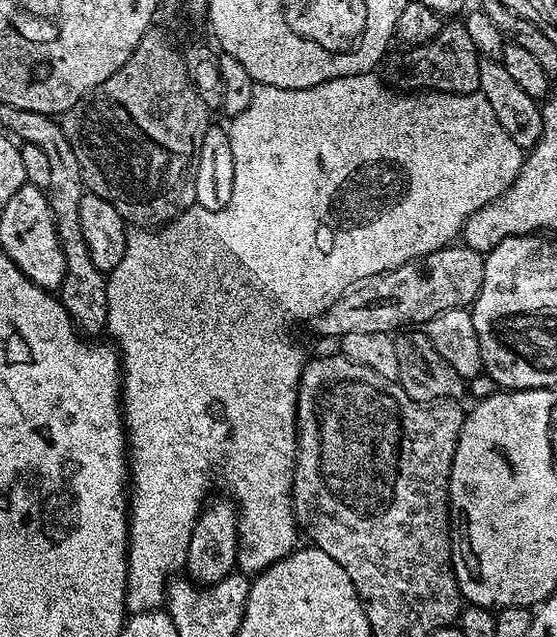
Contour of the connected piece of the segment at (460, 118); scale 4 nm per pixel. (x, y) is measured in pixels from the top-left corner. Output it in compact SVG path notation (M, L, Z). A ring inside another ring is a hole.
M360 72L354 76L340 76L310 88L257 84L253 90L251 106L232 117L230 124L233 125L227 128L231 138L231 154L235 158L235 186L231 190L231 202L214 212L194 206L164 226L130 231L127 246L123 250L123 262L119 262L119 266L108 273L105 282L107 332L114 336L112 339L121 357L119 403L123 409L123 431L127 437L127 472L131 477L131 491L127 496L129 573L125 583L125 607L130 613L156 612L166 603L171 581L184 569L187 546L191 542L195 522L206 503L205 495L216 480L230 492L228 495L239 509L237 568L242 573L262 572L276 560L294 551L299 537L297 517L293 515L293 466L297 463L299 443L297 391L307 355L299 345L293 344L289 337L289 327L301 324L304 320L312 321L314 317L323 314L353 282L393 271L411 262L416 256L426 256L452 245L458 239L467 218L471 218L475 210L500 198L519 174L523 149L515 146L511 134L499 126L499 118L495 118L491 102L487 102L481 91L458 96L450 92L406 94L394 90L378 76L373 72Z

